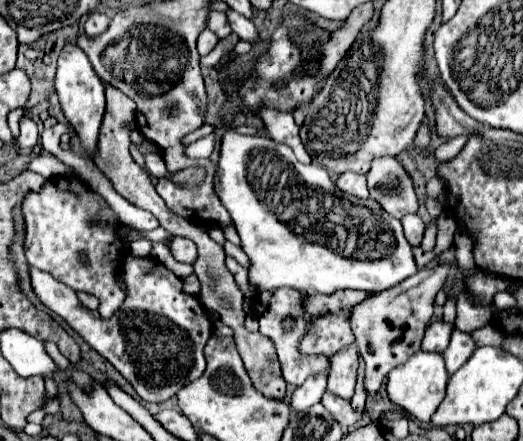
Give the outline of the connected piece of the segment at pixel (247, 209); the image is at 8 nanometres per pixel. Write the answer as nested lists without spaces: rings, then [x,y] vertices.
[[[226,130],[224,138],[222,138],[222,152],[220,152],[220,162],[218,162],[218,172],[216,172],[216,192],[224,204],[224,208],[230,212],[232,220],[234,220],[234,226],[240,234],[240,240],[242,240],[242,250],[250,256],[252,260],[252,268],[248,270],[248,276],[250,276],[250,288],[252,292],[260,292],[260,290],[274,290],[274,288],[282,288],[282,286],[288,286],[288,288],[298,288],[306,294],[312,294],[312,292],[320,292],[320,294],[332,294],[336,290],[344,290],[344,288],[352,288],[352,290],[364,290],[364,292],[380,292],[384,288],[390,288],[392,284],[398,284],[406,278],[410,278],[418,266],[414,268],[414,254],[412,254],[412,246],[408,244],[404,232],[402,232],[402,224],[400,220],[388,216],[380,204],[376,204],[376,200],[368,200],[372,202],[372,214],[380,214],[384,216],[384,234],[374,238],[370,242],[370,236],[368,236],[368,244],[362,244],[358,248],[358,252],[380,252],[380,256],[342,256],[342,254],[336,254],[332,252],[330,248],[322,246],[322,244],[316,244],[316,242],[310,242],[308,238],[304,238],[302,234],[296,234],[286,222],[278,220],[278,216],[268,208],[268,204],[264,202],[264,198],[260,196],[262,192],[256,192],[254,188],[258,186],[258,190],[262,190],[262,182],[252,182],[250,184],[250,178],[248,178],[248,168],[252,168],[254,172],[254,166],[252,166],[252,160],[256,160],[256,170],[258,168],[264,168],[264,170],[258,170],[258,172],[264,172],[262,174],[262,180],[272,180],[272,154],[268,152],[272,148],[272,144],[269,138],[264,136],[242,136],[242,134],[236,134],[234,130]]]

